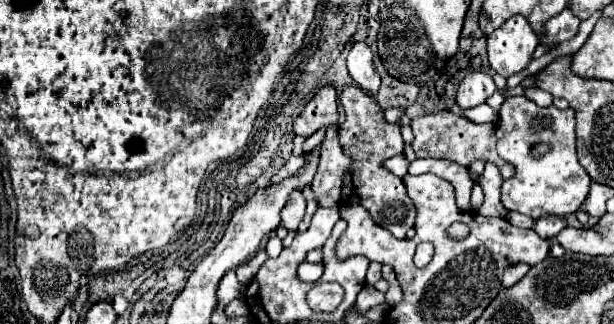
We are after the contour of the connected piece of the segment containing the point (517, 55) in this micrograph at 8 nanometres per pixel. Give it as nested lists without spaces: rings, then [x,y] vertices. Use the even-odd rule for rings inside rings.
[[[511,17],[493,33],[493,37],[487,39],[489,65],[495,73],[509,79],[511,75],[527,69],[537,45],[539,39],[531,25],[523,17]]]

